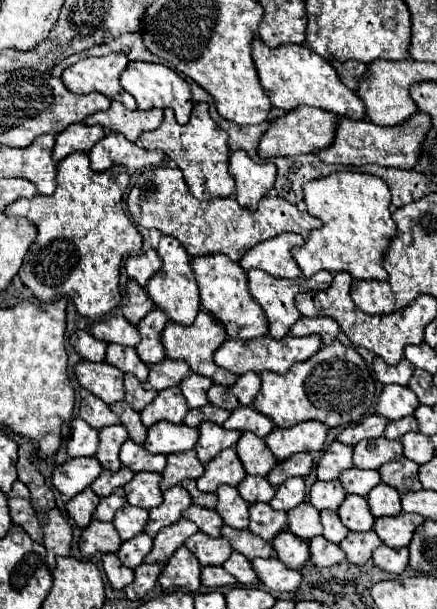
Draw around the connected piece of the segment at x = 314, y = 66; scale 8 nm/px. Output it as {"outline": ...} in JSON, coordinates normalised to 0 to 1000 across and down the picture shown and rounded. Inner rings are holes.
{"outline":[[[581,61],[577,97],[581,97],[595,140],[604,143],[622,176],[668,182],[673,176],[705,172],[705,176],[755,182],[773,192],[833,195],[833,172],[824,159],[769,126],[769,117],[746,97],[728,94],[728,87],[705,80],[700,74],[668,71],[668,74],[641,74],[641,77],[609,77],[595,67],[595,61]]]}

